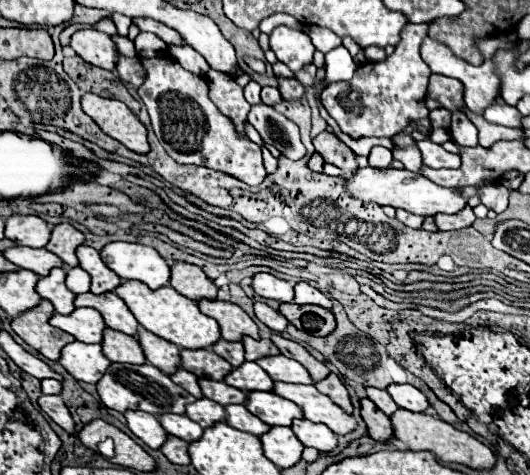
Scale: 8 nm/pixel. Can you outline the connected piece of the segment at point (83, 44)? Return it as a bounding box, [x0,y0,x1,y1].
[70,28,118,70]

